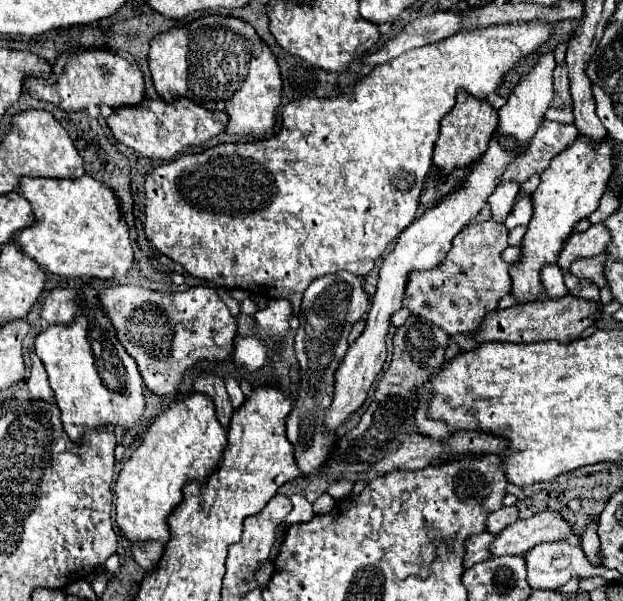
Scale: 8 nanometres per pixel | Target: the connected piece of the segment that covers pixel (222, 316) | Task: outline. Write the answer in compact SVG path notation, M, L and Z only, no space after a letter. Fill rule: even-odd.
M120 285L100 291L98 299L116 327L120 343L136 359L146 387L168 401L174 401L178 383L188 367L200 359L222 361L232 353L236 319L210 287L192 287L184 293L162 295L134 285Z

